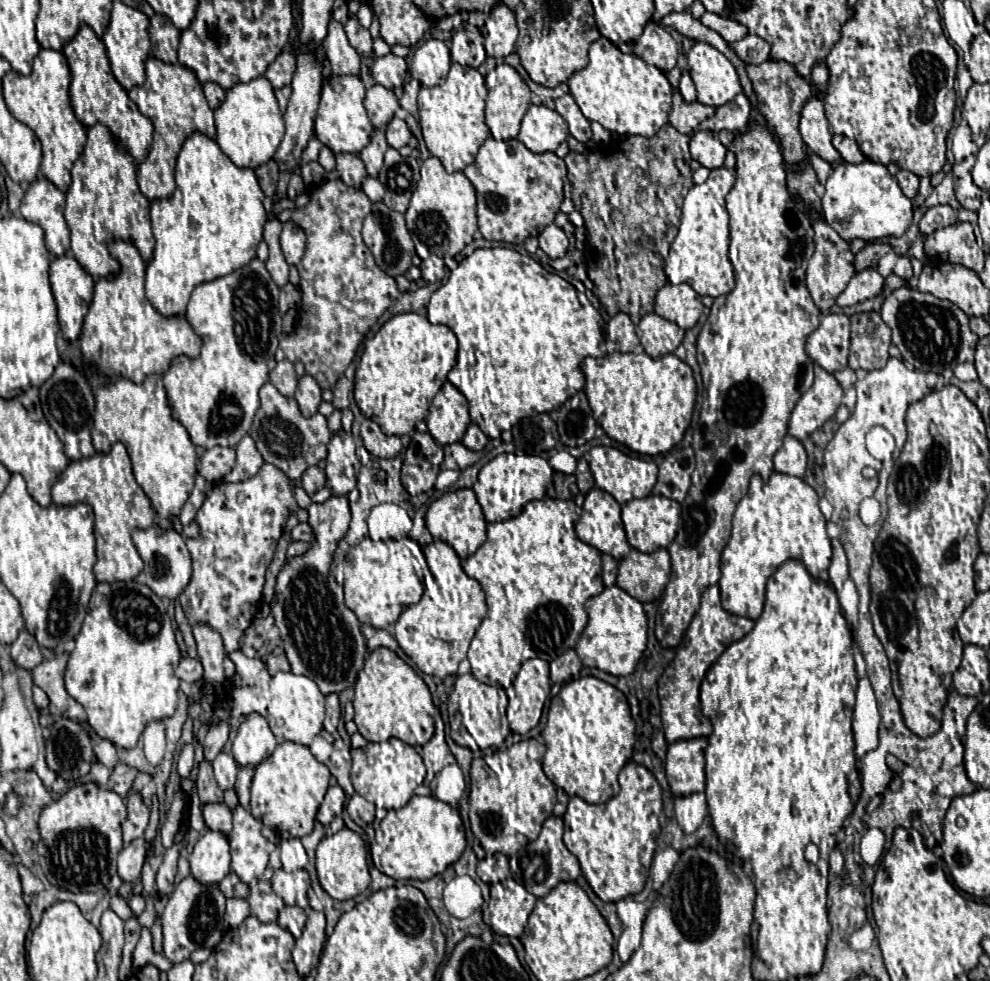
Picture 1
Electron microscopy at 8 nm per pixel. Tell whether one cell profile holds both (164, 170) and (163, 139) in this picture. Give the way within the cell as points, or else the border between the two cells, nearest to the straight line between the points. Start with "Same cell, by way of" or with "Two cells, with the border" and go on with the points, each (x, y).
Same cell, by way of (161, 155)

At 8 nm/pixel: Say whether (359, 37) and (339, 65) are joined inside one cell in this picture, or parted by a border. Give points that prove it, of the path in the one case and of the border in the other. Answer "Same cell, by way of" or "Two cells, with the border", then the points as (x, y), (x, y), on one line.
Two cells, with the border (344, 25), (344, 30), (346, 31), (350, 44), (359, 52), (359, 55), (361, 55)

